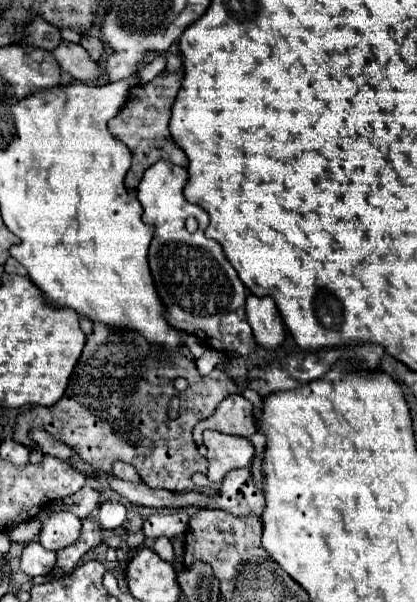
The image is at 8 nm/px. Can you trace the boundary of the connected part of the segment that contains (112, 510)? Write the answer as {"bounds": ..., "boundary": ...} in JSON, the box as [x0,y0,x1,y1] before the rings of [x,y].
{"bounds":[99,500,126,529],"boundary":[[[105,500],[99,505],[99,523],[101,523],[103,529],[117,529],[117,527],[121,527],[126,515],[126,507],[118,501]]]}

